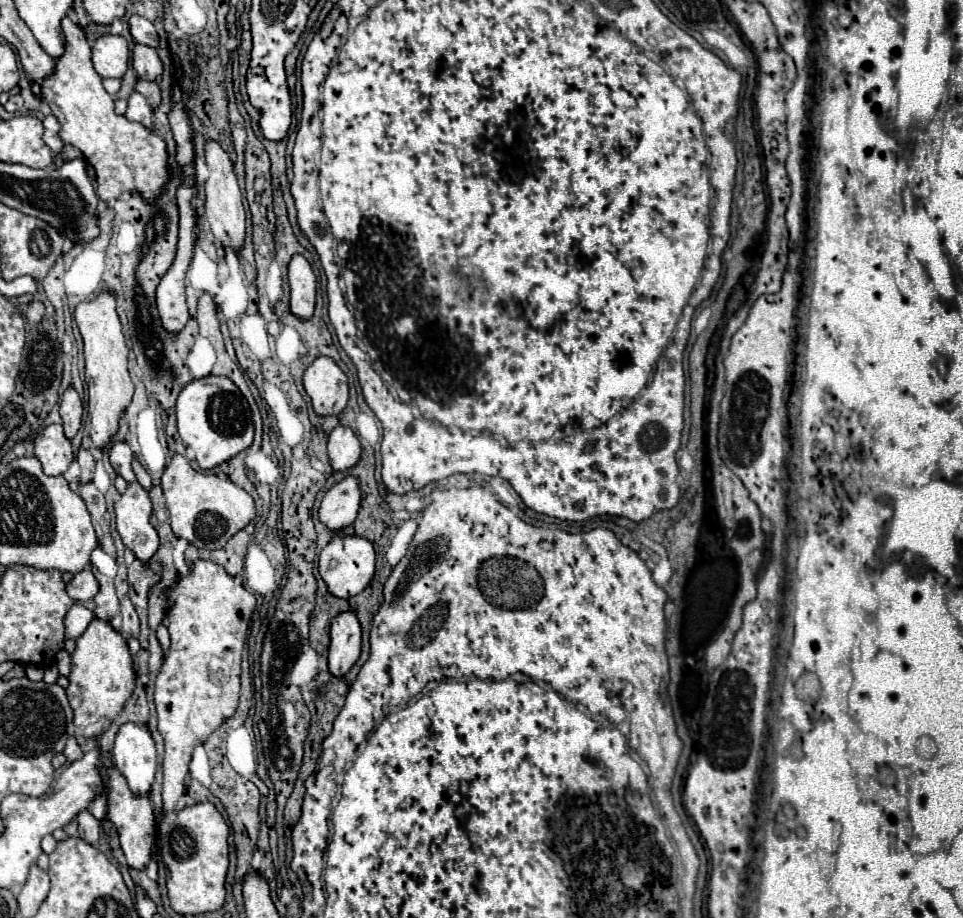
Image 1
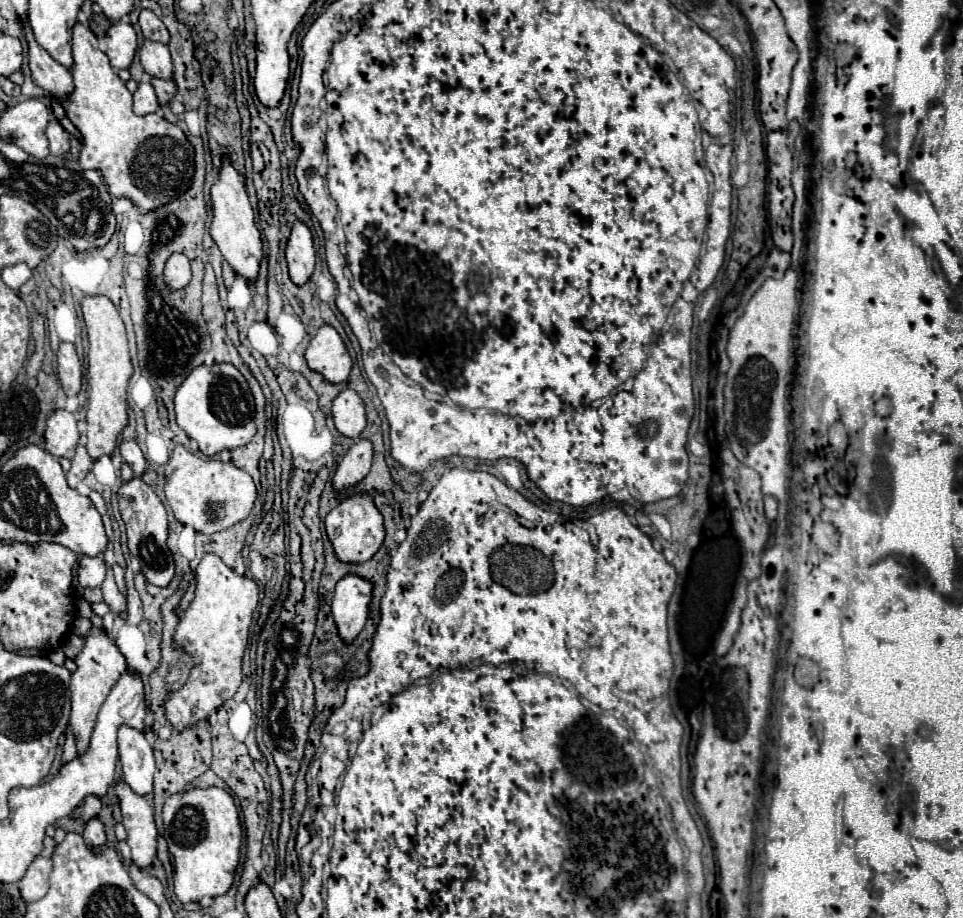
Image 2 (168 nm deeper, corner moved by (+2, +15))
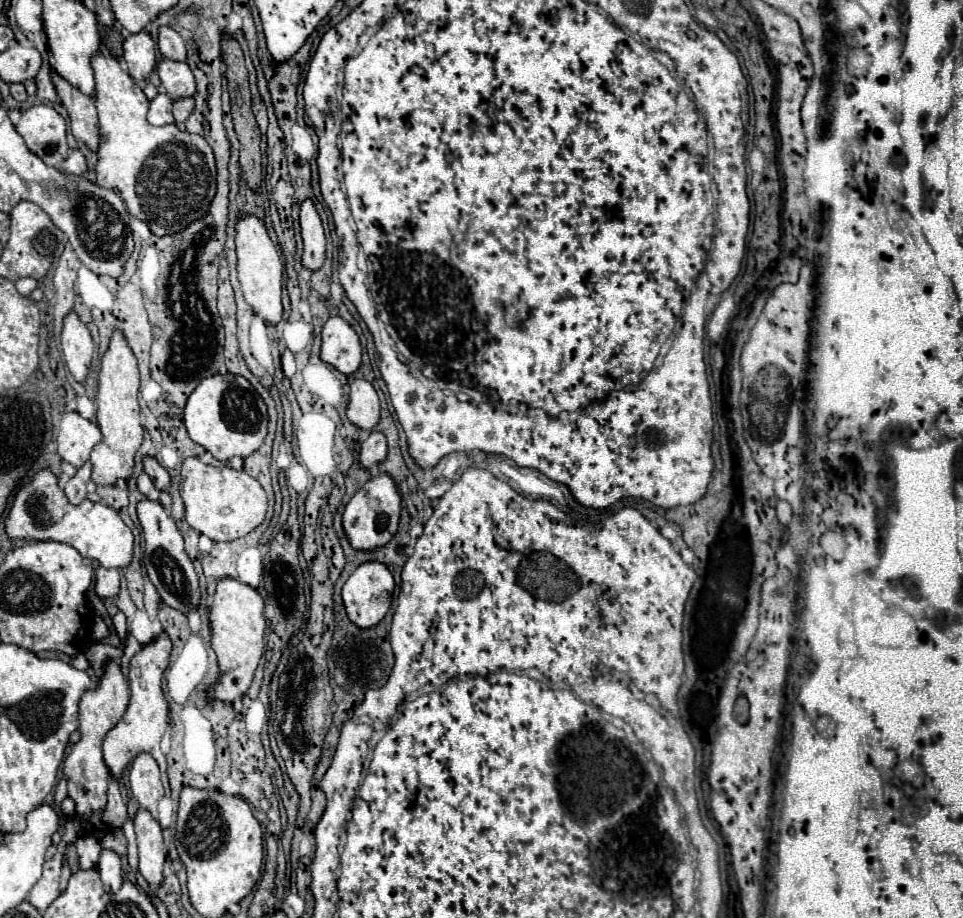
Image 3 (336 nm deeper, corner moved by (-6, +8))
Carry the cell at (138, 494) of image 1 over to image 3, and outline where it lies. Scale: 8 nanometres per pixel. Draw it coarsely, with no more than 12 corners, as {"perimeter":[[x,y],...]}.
{"perimeter":[[158,503],[136,507],[144,567],[160,597],[188,613],[198,575],[182,535]]}

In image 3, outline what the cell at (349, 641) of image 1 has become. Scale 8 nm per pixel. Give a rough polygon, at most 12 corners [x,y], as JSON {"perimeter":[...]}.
{"perimeter":[[360,565],[342,587],[358,629],[382,621],[394,579],[386,565]]}

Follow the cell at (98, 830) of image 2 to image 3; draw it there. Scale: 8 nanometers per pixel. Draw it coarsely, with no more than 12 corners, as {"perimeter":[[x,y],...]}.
{"perimeter":[[102,849],[96,865],[108,891],[118,891],[124,879],[120,857]]}

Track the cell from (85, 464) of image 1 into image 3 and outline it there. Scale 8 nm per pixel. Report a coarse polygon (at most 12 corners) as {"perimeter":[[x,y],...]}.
{"perimeter":[[86,461],[68,481],[64,493],[70,503],[86,499],[92,463]]}

